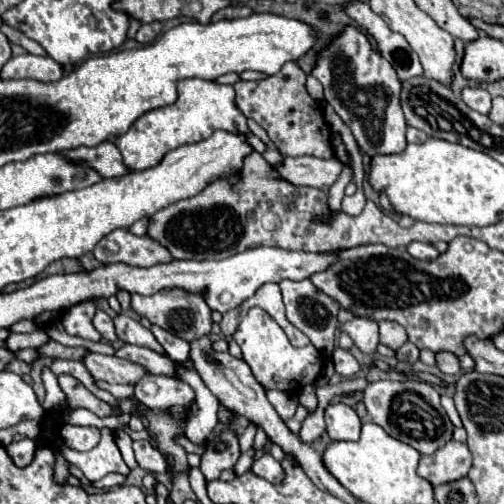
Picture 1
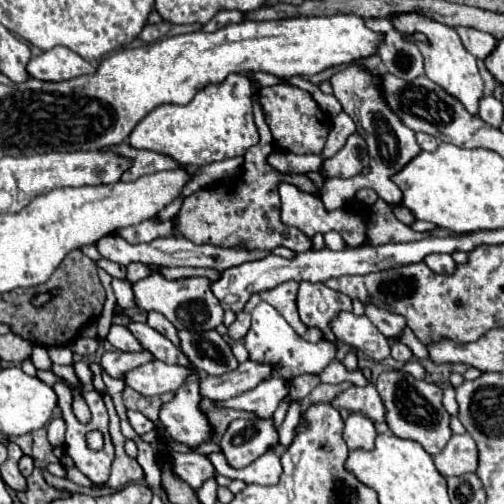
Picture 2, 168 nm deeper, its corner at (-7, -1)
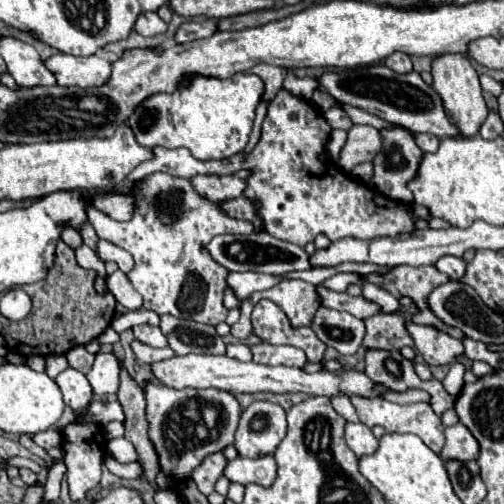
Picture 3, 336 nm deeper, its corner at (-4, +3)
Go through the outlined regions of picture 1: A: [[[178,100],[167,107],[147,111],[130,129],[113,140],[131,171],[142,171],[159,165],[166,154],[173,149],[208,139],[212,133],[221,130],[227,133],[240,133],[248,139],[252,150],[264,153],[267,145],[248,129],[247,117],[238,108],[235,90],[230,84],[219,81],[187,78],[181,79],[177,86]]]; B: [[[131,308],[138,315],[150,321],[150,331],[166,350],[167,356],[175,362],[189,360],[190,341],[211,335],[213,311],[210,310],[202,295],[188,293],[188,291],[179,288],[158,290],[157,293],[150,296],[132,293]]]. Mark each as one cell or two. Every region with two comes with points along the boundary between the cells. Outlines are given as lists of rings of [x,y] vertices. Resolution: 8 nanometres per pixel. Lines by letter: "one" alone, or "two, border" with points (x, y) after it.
A: one
B: two, border (151, 324), (157, 324), (188, 342)

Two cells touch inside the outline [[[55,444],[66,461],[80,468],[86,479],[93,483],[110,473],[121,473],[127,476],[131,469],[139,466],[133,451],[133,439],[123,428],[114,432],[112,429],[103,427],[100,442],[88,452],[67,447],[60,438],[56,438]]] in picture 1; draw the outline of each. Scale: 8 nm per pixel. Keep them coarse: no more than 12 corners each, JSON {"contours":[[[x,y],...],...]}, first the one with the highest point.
{"contours":[[[103,427],[100,442],[88,452],[56,449],[93,483],[110,473],[131,472],[122,460],[115,432]],[[123,428],[115,431],[115,442],[124,463],[136,469],[133,439]]]}

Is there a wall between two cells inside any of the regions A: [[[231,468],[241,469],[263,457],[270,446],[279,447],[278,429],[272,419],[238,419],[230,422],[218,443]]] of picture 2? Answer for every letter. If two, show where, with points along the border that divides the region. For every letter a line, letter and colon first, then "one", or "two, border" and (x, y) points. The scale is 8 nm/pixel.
A: one

